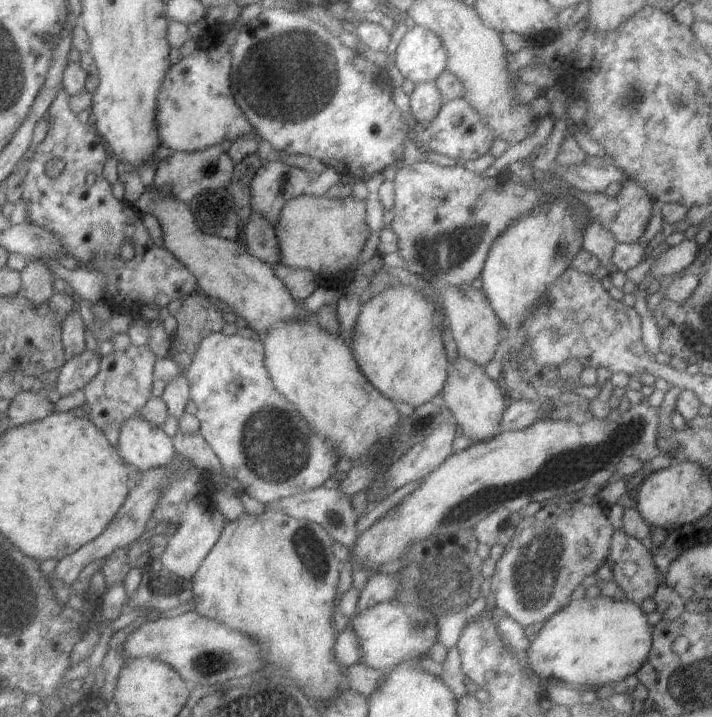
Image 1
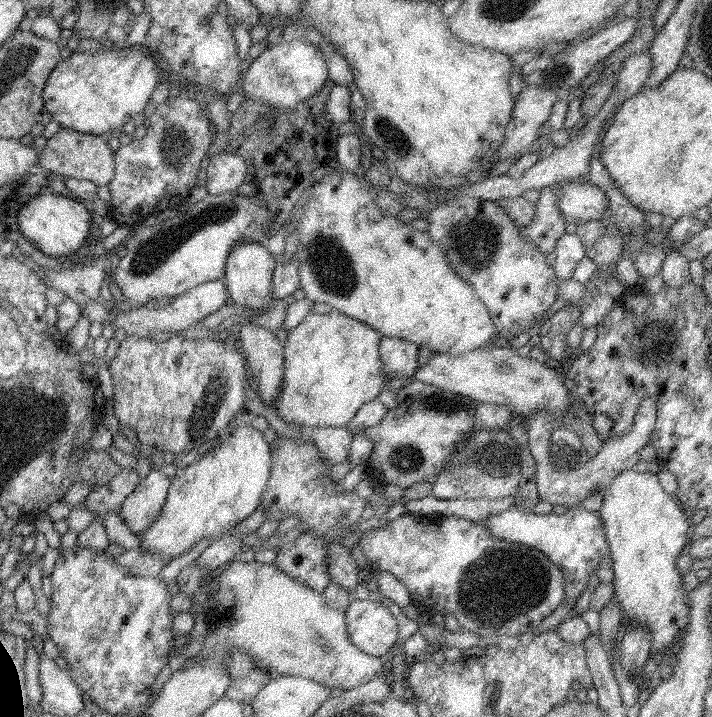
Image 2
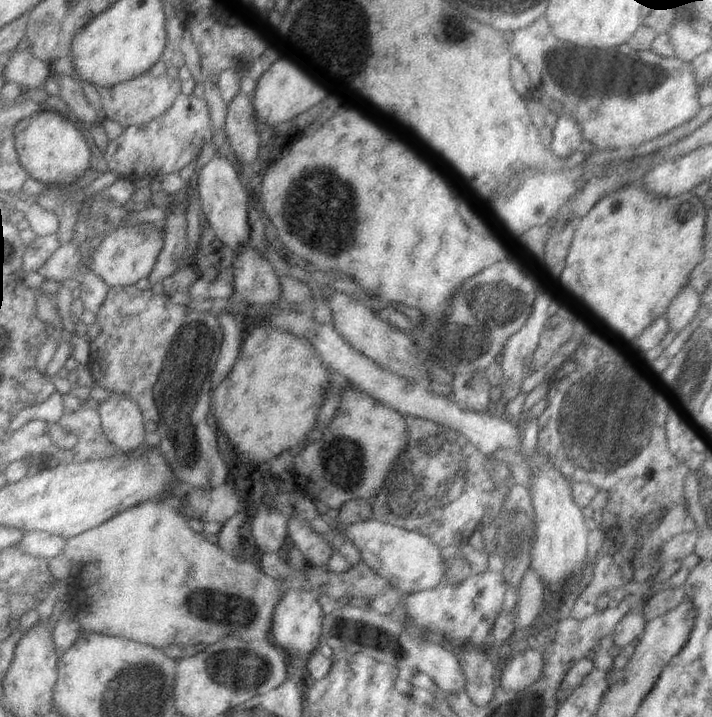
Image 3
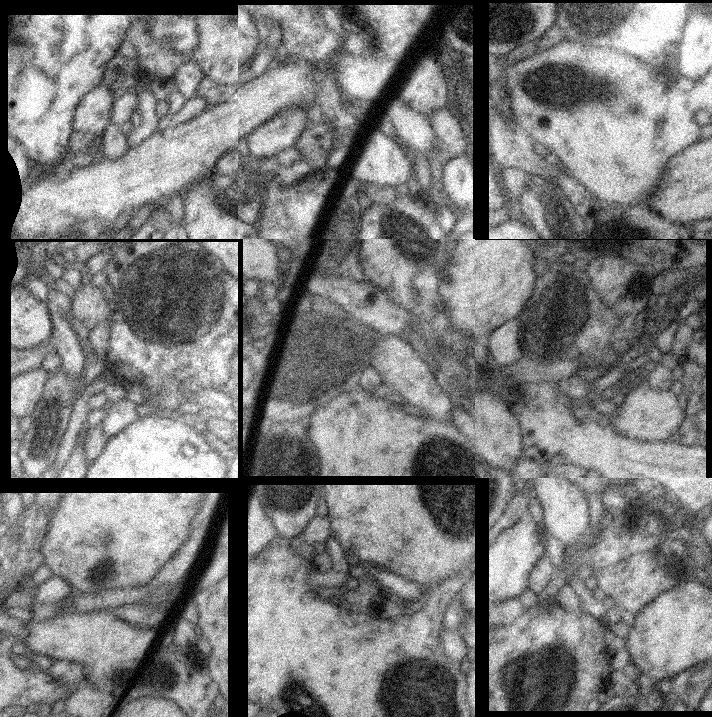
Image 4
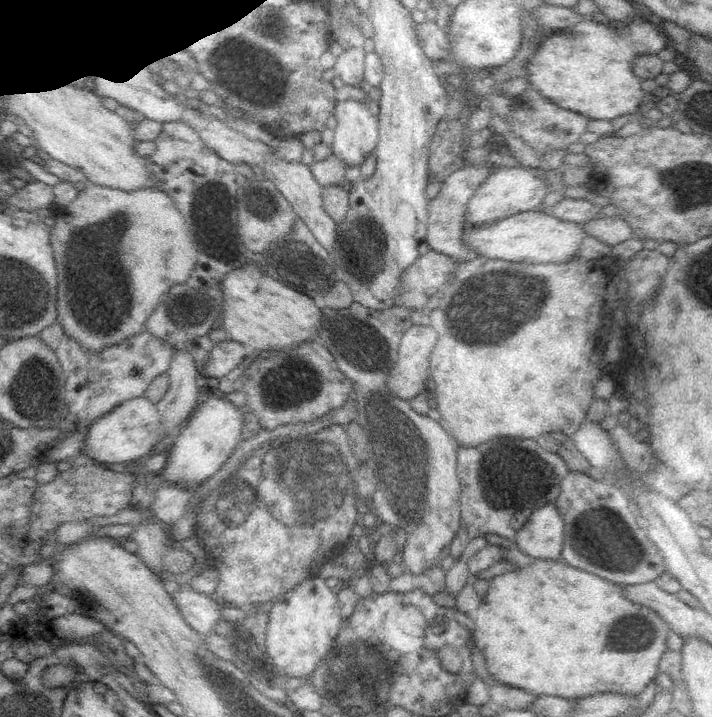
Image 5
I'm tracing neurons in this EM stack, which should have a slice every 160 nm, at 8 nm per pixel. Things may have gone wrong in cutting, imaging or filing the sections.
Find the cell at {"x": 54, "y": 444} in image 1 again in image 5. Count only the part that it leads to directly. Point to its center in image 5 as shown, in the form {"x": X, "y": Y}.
{"x": 558, "y": 630}

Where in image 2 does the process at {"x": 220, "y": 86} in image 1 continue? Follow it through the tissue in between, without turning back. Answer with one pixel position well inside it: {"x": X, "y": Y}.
{"x": 575, "y": 539}

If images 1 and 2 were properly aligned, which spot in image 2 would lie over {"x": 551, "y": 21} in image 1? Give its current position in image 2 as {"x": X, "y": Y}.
{"x": 233, "y": 699}

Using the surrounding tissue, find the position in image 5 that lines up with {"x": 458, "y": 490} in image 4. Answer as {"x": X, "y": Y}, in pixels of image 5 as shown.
{"x": 471, "y": 316}

